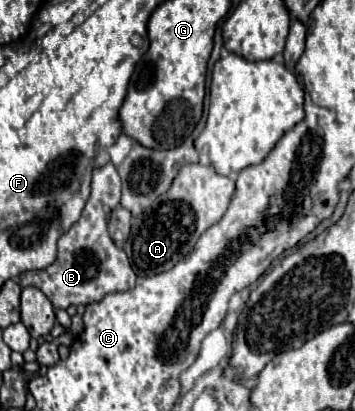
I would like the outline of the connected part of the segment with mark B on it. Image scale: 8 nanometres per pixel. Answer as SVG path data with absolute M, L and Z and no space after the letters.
M112 163L100 167L92 175L92 193L82 211L82 217L58 239L58 257L52 265L40 271L28 271L20 275L20 285L38 287L56 309L68 309L70 305L90 305L102 301L104 295L116 291L128 291L134 287L134 271L126 253L118 249L108 233L108 219L114 207L120 205L120 177Z

